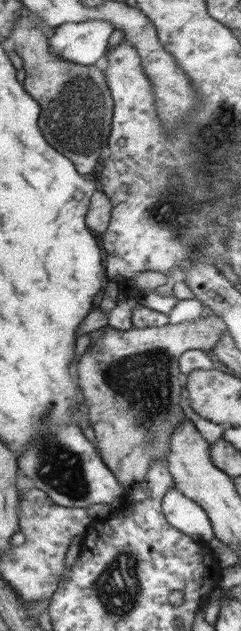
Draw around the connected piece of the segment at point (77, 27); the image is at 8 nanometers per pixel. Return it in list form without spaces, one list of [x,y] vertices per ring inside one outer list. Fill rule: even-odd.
[[[108,20],[64,22],[50,37],[49,48],[63,60],[84,65],[100,64],[113,31]]]

